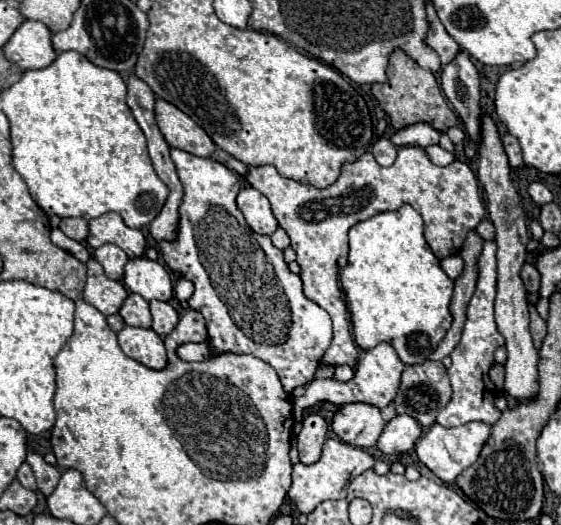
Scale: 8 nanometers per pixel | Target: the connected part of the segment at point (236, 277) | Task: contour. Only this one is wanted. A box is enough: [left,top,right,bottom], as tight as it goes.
[158,149,332,395]

